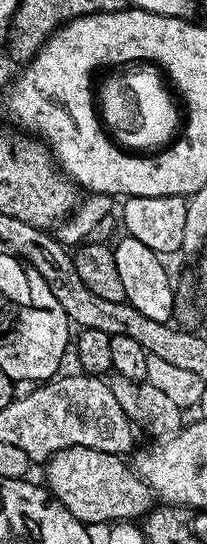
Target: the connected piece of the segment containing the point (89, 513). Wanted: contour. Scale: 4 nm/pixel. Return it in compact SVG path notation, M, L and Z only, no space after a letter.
M67 447L47 460L46 486L59 503L66 505L78 522L111 523L136 521L154 507L154 496L146 480L140 478L123 463L120 455L111 455L102 449Z

